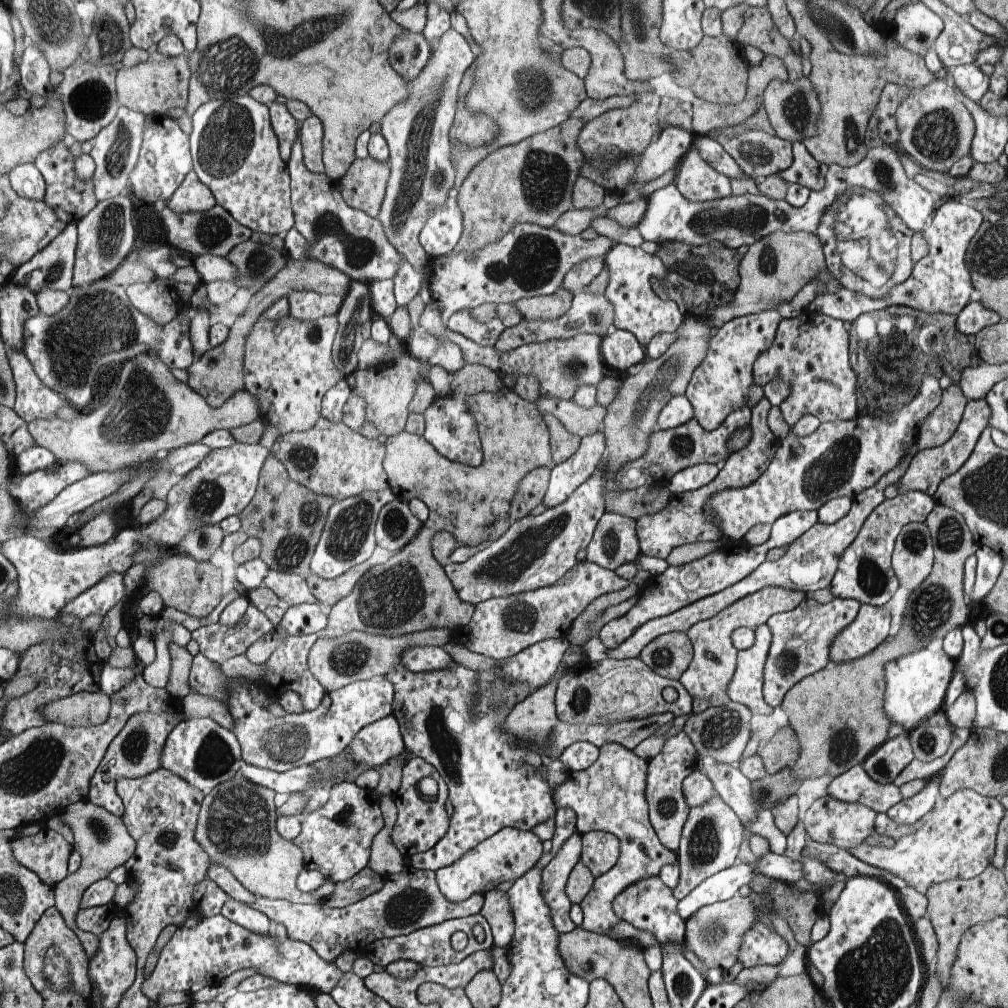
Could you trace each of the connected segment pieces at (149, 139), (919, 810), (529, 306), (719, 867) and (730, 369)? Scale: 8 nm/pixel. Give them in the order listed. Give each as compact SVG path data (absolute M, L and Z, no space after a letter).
M146 115L139 160L129 180L136 197L147 204L159 200L167 204L190 170L193 170L193 158L190 158L188 136L178 128L176 120L163 115Z
M940 775L926 782L926 787L913 798L902 800L885 814L894 818L896 824L914 828L935 806L940 789Z
M561 288L552 295L522 299L516 303L516 307L521 316L528 321L556 319L570 309L573 296L572 292Z
M717 793L706 804L694 806L682 834L681 849L676 852L681 877L673 894L678 901L693 893L706 878L732 867L740 856L745 830L734 810Z
M771 309L733 319L720 326L717 334L710 338L706 358L700 366L696 366L684 395L694 408L693 418L700 422L705 430L716 430L730 412L746 405L750 386L755 384L752 364L756 363L756 358L761 356L762 352L772 346L782 324L782 314L776 312L776 309Z

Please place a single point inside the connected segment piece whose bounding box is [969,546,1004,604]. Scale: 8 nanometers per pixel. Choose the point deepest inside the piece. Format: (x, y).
(989, 563)

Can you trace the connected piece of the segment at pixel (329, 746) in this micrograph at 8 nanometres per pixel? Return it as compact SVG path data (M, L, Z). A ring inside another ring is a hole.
M221 665L217 666L226 684L226 706L234 722L233 734L241 744L241 756L247 765L284 773L324 758L338 757L364 726L381 721L393 713L397 693L394 684L386 678L373 677L332 690L322 698L317 710L305 711L300 715L288 713L276 718L266 710L270 700L264 692L258 693L254 686L246 686L245 680L240 677L228 678Z

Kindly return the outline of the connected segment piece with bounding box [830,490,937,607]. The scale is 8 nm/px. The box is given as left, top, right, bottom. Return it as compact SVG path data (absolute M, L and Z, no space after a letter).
M912 490L878 504L866 518L856 540L840 554L838 570L830 582L832 595L842 599L855 599L861 604L884 607L899 588L898 578L891 564L896 538L902 526L910 522L925 523L936 503L932 496Z

